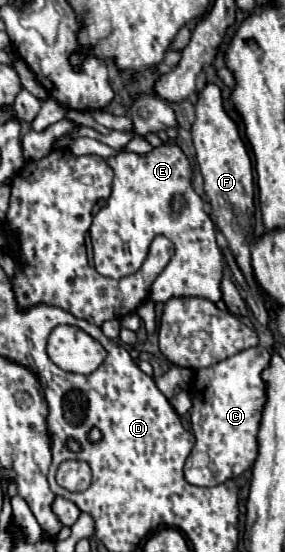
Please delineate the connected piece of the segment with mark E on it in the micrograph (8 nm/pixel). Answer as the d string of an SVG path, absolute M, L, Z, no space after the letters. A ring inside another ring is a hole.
M163 144L147 156L121 152L115 158L107 158L107 162L115 172L113 192L107 208L101 208L93 216L89 228L97 272L115 280L137 272L145 262L149 244L161 234L173 242L175 253L159 274L159 280L153 282L151 300L167 302L171 298L199 296L219 302L223 254L217 246L215 224L205 210L205 202L191 186L191 166L181 148Z

